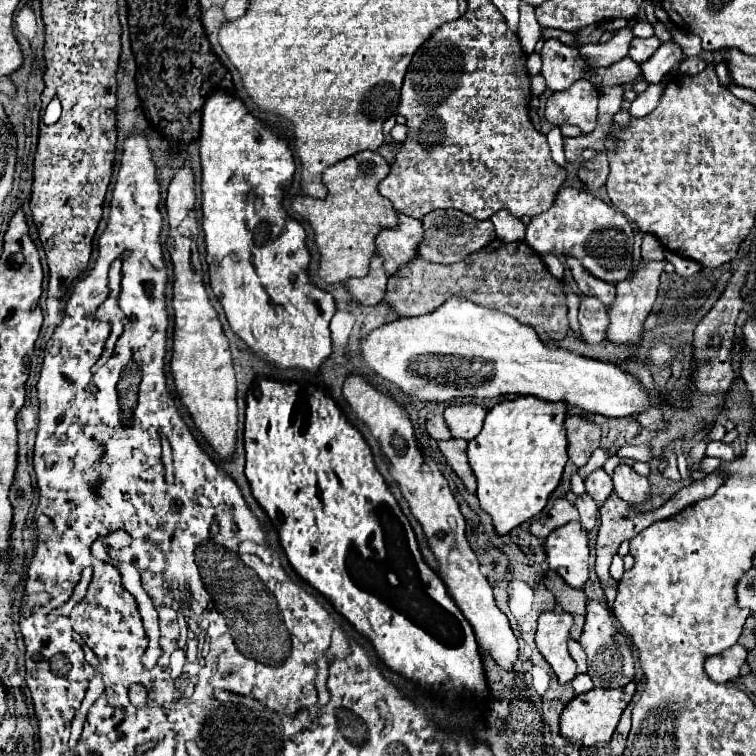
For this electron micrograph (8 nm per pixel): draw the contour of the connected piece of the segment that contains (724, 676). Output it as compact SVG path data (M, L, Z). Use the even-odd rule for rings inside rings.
M736 643L732 647L724 649L722 653L710 655L704 661L704 671L714 683L728 683L730 679L738 677L740 667L746 661L746 655L748 655L748 651Z

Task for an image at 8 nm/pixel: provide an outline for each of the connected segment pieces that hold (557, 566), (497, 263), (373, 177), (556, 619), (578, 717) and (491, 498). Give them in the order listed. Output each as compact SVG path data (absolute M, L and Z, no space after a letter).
M566 523L546 537L546 559L570 587L582 587L588 579L588 533L580 523Z
M494 239L484 249L454 265L436 265L416 257L388 277L384 301L398 315L412 317L434 311L452 295L462 295L476 305L512 315L520 323L530 325L544 343L564 339L570 329L562 281L550 275L542 257L536 255L536 251L532 251L524 241L504 243Z
M360 151L332 167L328 167L322 175L322 183L328 189L326 199L318 201L312 197L304 197L304 195L296 195L290 203L290 209L298 215L302 215L302 219L306 219L306 223L312 227L314 231L314 243L318 247L320 253L320 265L316 275L326 281L326 283L340 283L352 277L364 277L368 273L368 261L374 253L374 237L376 231L380 231L380 227L392 227L392 223L396 223L396 209L392 207L392 203L388 199L384 199L378 193L378 183L388 175L390 167L386 163L384 157L380 157L374 151Z
M546 611L540 615L536 629L536 647L554 669L560 683L568 683L576 675L576 663L566 647L570 627L572 615L566 611Z
M628 683L618 689L590 689L588 693L576 695L560 715L560 735L570 743L580 743L582 747L590 747L596 743L608 743L616 725L620 721L622 711L630 703L636 685Z
M518 397L494 405L482 431L468 443L468 461L478 481L476 497L492 517L498 535L508 535L520 523L538 515L548 495L558 487L566 455L564 417L568 407L536 397Z

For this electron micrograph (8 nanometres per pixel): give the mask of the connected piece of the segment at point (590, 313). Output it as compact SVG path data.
M582 297L578 321L580 321L580 333L586 343L600 343L606 339L608 315L606 307L600 301L592 297Z

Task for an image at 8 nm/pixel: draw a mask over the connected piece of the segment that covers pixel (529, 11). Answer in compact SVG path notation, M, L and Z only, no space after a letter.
M520 3L520 27L518 27L518 37L522 49L530 55L534 51L534 45L540 39L540 25L534 17L534 7L528 3Z

